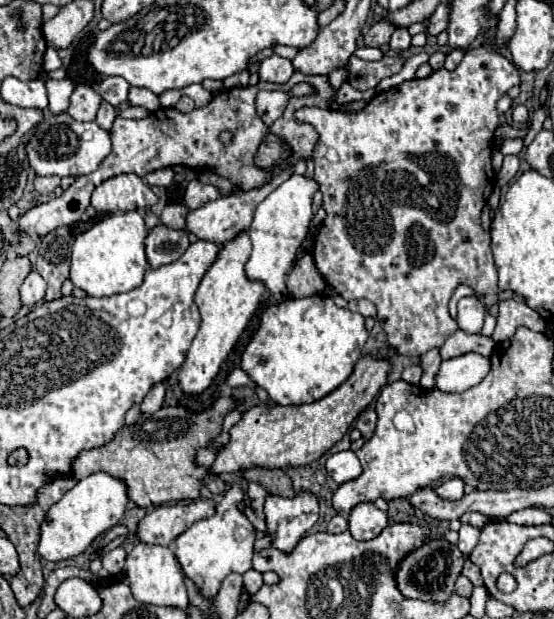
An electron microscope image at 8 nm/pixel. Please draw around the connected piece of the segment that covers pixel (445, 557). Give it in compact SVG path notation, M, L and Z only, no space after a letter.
M433 538L429 544L413 550L403 562L397 572L397 586L403 592L403 596L419 598L419 600L447 600L453 594L453 586L457 576L461 574L463 562L467 556L445 538L437 540Z

